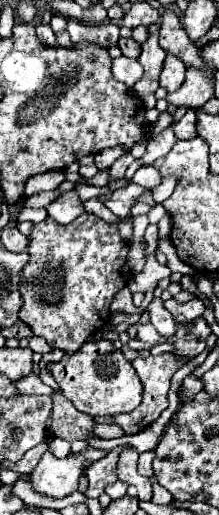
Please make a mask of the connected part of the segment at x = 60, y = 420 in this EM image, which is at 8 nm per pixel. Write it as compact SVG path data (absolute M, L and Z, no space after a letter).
M54 393L54 409L52 409L52 425L48 429L48 437L62 437L66 441L74 439L90 439L94 421L90 415L80 413L72 403L62 393Z

